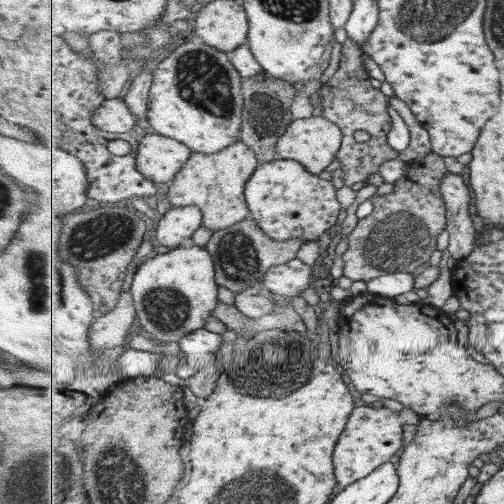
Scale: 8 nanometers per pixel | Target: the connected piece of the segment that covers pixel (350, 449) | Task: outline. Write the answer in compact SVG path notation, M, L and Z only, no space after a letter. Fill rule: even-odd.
M367 405L357 407L348 420L348 428L341 434L337 442L333 463L335 463L337 477L337 496L347 486L368 477L375 469L389 462L393 454L403 446L403 422L401 422L402 411L391 410L391 408L374 408Z

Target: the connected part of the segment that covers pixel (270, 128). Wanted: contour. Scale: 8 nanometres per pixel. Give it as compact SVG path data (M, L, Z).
M266 71L257 76L255 80L244 79L244 92L246 94L244 100L246 105L245 123L241 126L240 138L249 148L255 150L260 164L277 160L279 154L276 145L280 136L283 136L291 122L296 120L291 114L291 104L293 104L292 98L295 98L297 92L292 83L275 78Z

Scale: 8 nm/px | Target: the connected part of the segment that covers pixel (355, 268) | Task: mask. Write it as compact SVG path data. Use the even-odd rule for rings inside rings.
M435 152L411 161L407 165L405 177L401 177L394 185L393 193L387 195L373 195L371 199L375 204L372 216L359 220L356 228L348 235L346 248L343 249L344 261L343 275L353 280L363 280L368 283L374 278L381 278L387 273L411 272L413 275L421 274L429 262L433 262L433 252L437 248L439 234L447 227L447 207L441 193L441 182L447 176L447 166L443 155Z

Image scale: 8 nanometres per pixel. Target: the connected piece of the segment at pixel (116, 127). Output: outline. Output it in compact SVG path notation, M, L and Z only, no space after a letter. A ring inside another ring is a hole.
M107 99L93 114L93 123L105 131L119 133L138 129L137 117L123 99Z

